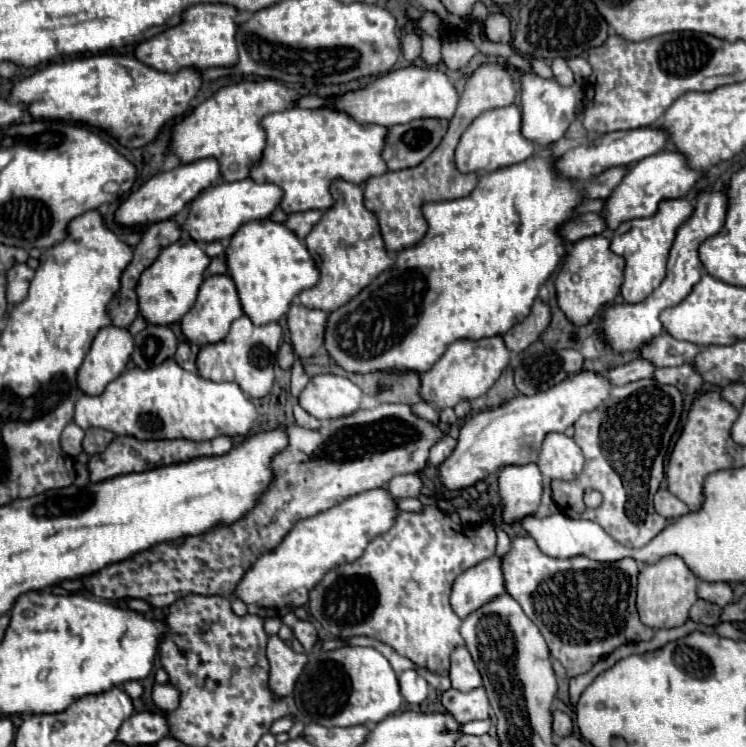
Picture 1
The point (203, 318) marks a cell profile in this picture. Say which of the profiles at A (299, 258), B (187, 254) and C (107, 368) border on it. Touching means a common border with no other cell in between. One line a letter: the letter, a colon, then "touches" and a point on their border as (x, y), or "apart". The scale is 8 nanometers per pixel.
A: touches (236, 292)
B: touches (194, 300)
C: apart

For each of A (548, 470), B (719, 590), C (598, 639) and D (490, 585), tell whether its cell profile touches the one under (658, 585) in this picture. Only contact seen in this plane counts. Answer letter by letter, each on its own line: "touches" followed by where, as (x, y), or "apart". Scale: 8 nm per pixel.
A: apart
B: touches (696, 590)
C: touches (635, 603)
D: apart

